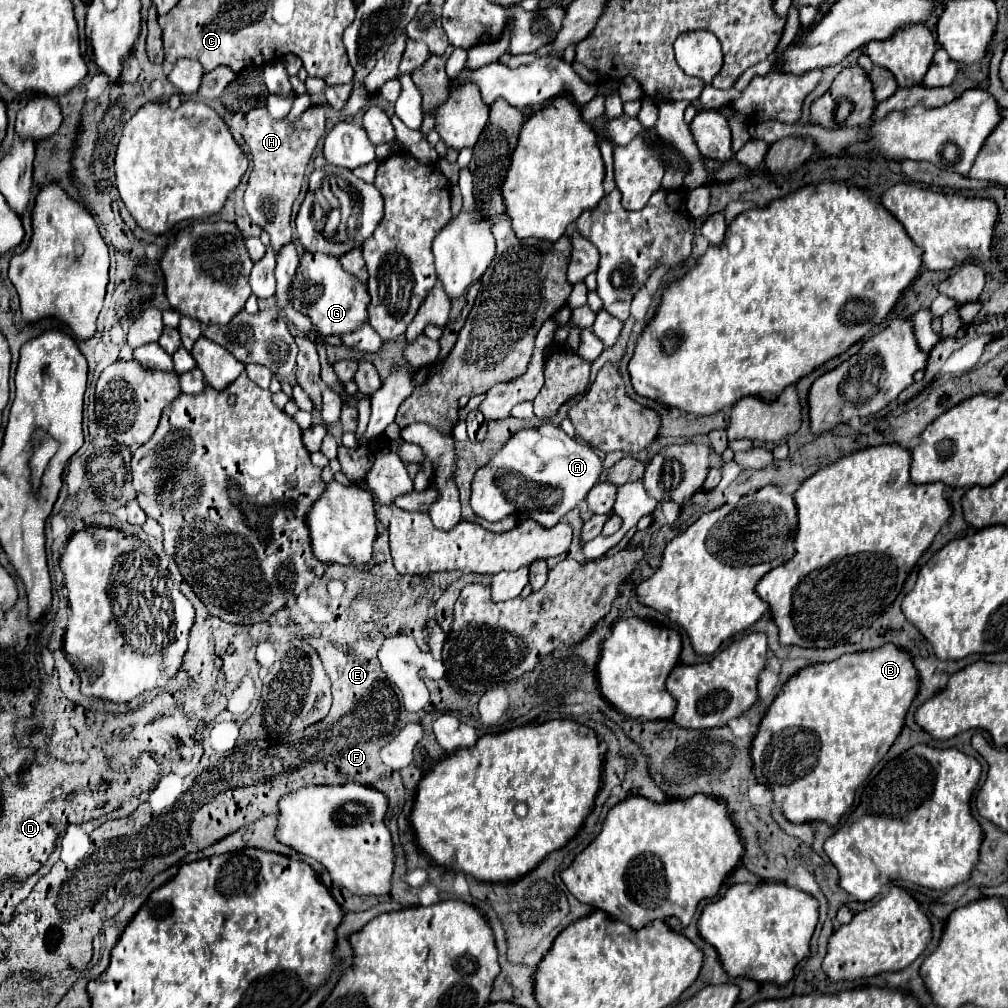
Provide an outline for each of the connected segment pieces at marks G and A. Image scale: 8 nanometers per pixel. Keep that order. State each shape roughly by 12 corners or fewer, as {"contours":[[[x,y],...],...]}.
{"contours":[[[336,256],[300,258],[292,306],[324,336],[368,322],[368,290]],[[544,422],[480,466],[472,510],[556,526],[598,482],[592,446]]]}

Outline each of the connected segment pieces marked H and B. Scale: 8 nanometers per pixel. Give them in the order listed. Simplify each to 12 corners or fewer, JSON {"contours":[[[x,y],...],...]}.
{"contours":[[[323,106],[294,122],[246,114],[254,168],[244,192],[276,252],[292,238],[292,204],[325,134]],[[894,644],[808,664],[750,748],[786,820],[836,826],[916,692]]]}

